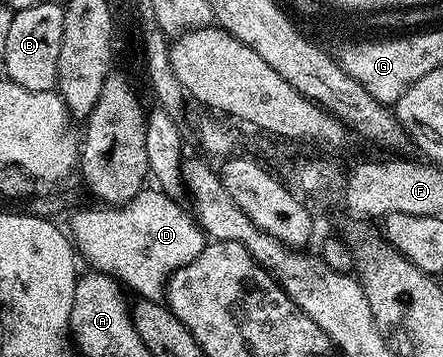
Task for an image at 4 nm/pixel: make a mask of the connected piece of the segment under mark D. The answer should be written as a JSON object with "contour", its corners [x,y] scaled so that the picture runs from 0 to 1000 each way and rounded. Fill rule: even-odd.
{"contour":[[[327,524],[269,580],[174,583],[156,605],[165,608],[149,627],[149,650],[187,739],[192,731],[210,756],[260,770],[282,812],[300,810],[309,821],[309,835],[350,843],[352,798],[377,801],[388,765],[447,725],[465,683],[460,644],[402,571],[377,541]]]}

